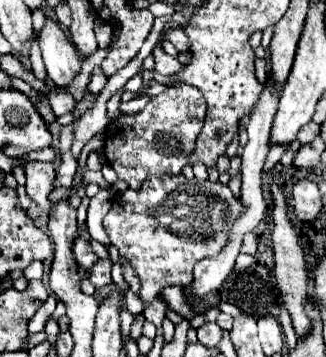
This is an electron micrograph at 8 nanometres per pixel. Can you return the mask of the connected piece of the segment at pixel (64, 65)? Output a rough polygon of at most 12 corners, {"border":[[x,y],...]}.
{"border":[[52,18],[38,36],[48,76],[66,88],[82,56]]}

